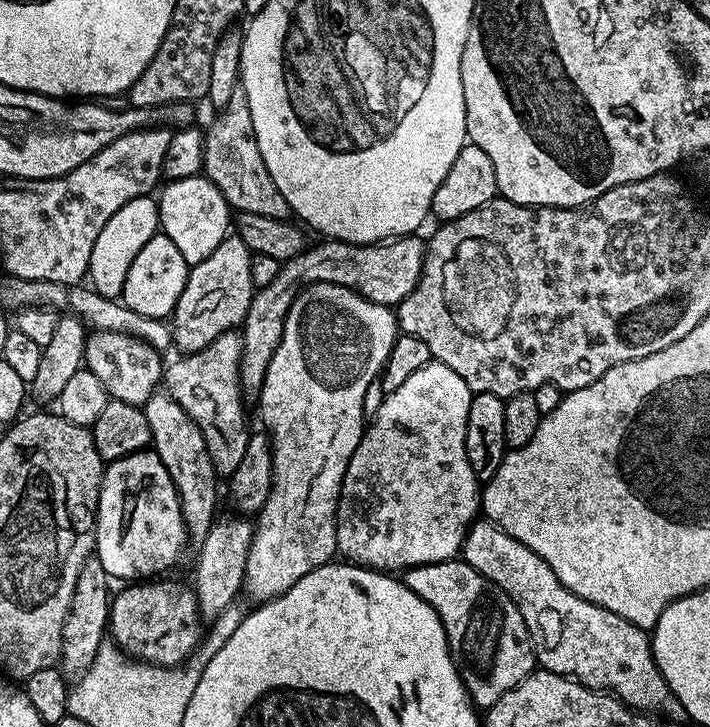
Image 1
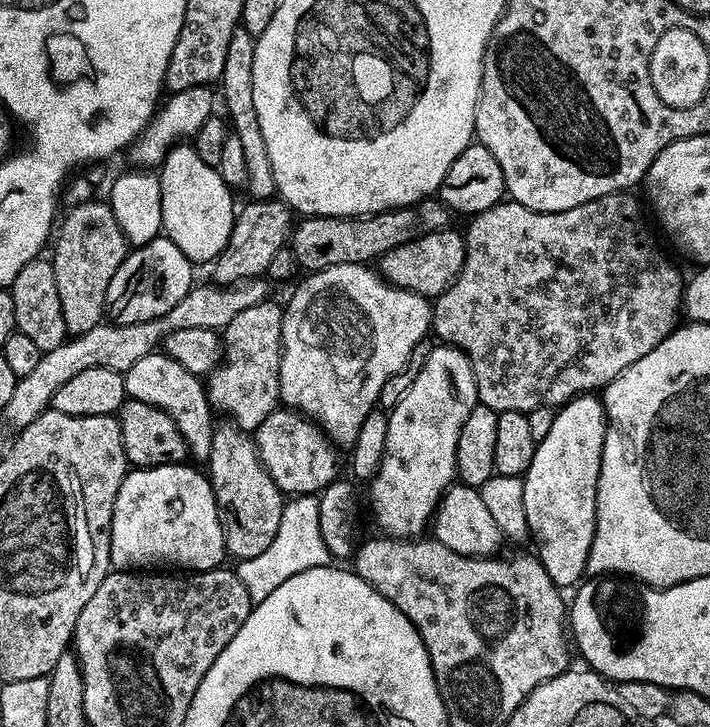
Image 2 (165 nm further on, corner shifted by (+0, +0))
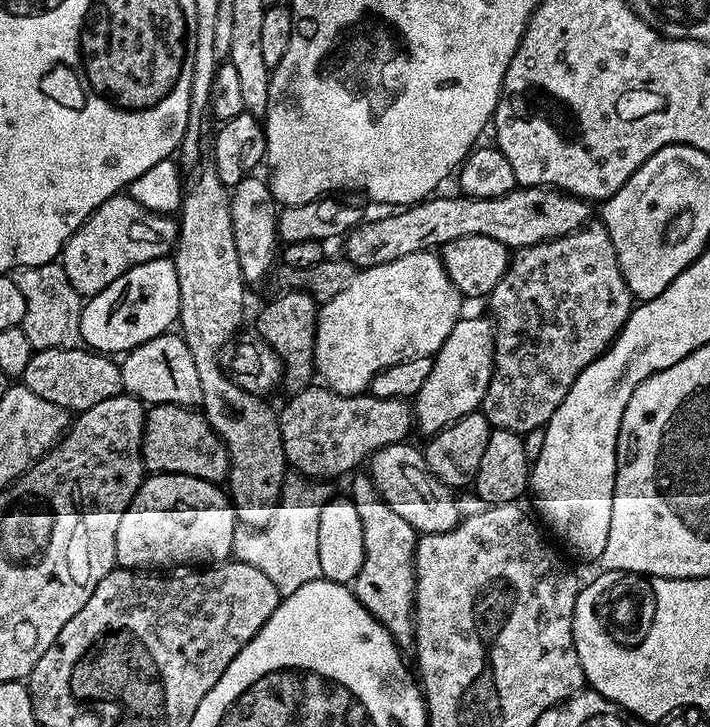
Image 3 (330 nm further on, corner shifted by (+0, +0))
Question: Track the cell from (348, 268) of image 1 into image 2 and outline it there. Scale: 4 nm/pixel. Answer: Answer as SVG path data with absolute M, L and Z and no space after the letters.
M446 227L440 232L427 232L402 246L394 246L378 261L378 271L389 284L416 292L420 296L435 298L442 295L458 278L466 258L463 235Z

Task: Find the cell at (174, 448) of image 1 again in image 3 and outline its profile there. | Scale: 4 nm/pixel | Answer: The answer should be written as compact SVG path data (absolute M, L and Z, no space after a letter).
M165 334L132 349L119 361L124 392L135 396L145 405L182 404L196 406L201 403L198 366L186 346L183 335Z

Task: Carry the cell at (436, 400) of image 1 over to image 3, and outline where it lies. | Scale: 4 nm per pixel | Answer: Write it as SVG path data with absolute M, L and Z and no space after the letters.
M459 320L454 330L450 330L450 338L446 338L436 352L430 378L426 378L422 390L414 398L414 424L424 434L440 432L483 405L488 384L494 375L496 351L493 325L484 320Z

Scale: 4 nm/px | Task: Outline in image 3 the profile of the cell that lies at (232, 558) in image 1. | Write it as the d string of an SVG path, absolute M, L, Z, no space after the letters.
M205 166L197 174L196 181L192 185L189 183L183 193L183 200L178 209L178 239L171 259L178 274L180 295L178 328L198 366L202 411L212 429L220 435L220 441L228 451L226 492L232 507L236 509L237 521L250 529L259 530L264 529L274 515L281 485L286 479L284 471L289 471L290 465L284 458L277 409L272 409L264 401L267 399L258 398L257 393L247 392L242 386L235 384L227 371L217 363L218 354L223 353L229 341L237 335L235 332L239 330L240 323L244 320L246 281L242 274L242 266L238 262L238 249L234 246L234 230L230 218L231 201L230 189L224 185L222 178L218 178L215 168Z

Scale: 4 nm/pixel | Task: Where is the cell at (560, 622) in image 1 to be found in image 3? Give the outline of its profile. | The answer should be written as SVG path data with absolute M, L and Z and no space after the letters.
M412 442L377 448L370 457L371 464L370 475L377 494L388 503L390 510L394 510L394 514L406 518L417 534L449 532L460 523L462 504L459 499L456 501L457 493L425 468L424 453Z

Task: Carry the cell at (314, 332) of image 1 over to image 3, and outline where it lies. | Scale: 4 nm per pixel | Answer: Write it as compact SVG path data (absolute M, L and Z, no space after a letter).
M429 250L418 254L406 254L394 262L386 262L382 266L361 268L349 277L347 283L340 287L332 298L319 305L316 314L316 333L314 334L314 344L312 346L312 367L315 375L319 379L320 376L324 379L321 380L323 387L330 389L331 392L337 392L343 396L358 396L367 393L370 382L382 370L386 370L390 366L398 366L402 362L412 360L416 356L435 357L436 352L442 346L442 342L446 342L446 338L450 338L450 330L454 330L456 323L462 319L460 303L462 303L460 291L456 289L454 282L450 282L450 278L444 269L444 264L435 251Z

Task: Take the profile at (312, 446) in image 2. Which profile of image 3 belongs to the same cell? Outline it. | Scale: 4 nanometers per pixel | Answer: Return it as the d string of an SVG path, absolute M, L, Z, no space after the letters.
M309 386L295 393L292 400L279 413L280 433L284 458L293 469L297 468L304 478L315 478L320 482L328 482L331 476L344 476L355 473L360 463L367 461L377 448L385 448L391 444L399 444L409 439L408 431L414 428L414 412L409 401L394 398L378 398L371 394L343 396L323 386Z

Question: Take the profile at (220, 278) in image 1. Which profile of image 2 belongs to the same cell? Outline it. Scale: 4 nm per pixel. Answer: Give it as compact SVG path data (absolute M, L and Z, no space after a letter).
M253 199L252 204L242 207L235 213L233 230L229 241L211 265L211 279L217 284L236 284L240 280L254 280L263 277L270 261L280 248L289 243L294 227L294 213L283 200Z

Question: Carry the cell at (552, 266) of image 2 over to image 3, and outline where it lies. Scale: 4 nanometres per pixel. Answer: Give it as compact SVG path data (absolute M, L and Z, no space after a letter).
M589 222L576 232L515 249L506 274L502 274L486 304L492 311L496 351L494 375L484 395L482 411L493 428L523 434L545 427L554 410L562 406L578 374L612 346L632 313L634 297L622 278L610 234L603 223Z

